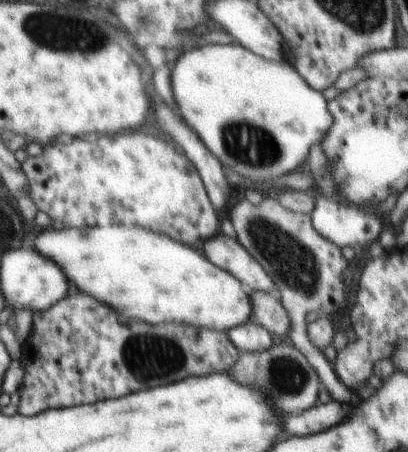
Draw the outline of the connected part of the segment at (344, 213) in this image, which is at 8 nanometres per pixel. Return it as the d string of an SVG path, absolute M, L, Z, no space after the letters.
M317 194L312 197L314 208L309 214L310 221L314 229L335 246L349 250L349 246L363 246L377 238L381 230L377 216L355 206L341 204L333 198Z

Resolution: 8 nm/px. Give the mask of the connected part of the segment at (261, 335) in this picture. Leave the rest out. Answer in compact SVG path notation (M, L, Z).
M247 322L234 326L226 332L231 342L238 347L240 353L260 353L267 350L276 340L261 326Z

